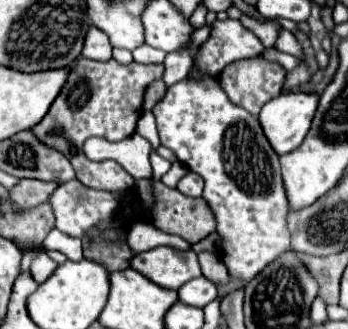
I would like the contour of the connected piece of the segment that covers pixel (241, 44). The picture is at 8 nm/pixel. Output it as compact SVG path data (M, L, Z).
M215 21L211 37L199 49L199 69L221 73L225 65L239 59L257 57L261 51L263 45L259 43L259 39L239 21Z

